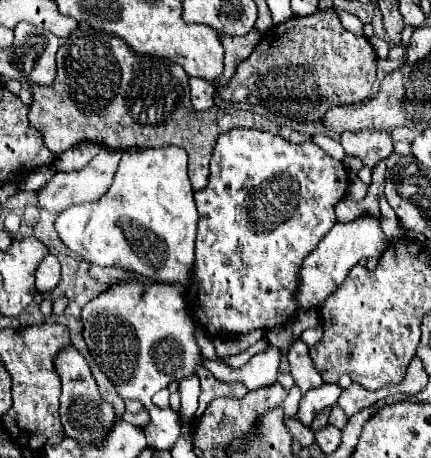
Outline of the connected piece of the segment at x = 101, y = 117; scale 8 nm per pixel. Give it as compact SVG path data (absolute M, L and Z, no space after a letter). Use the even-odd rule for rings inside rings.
M76 29L58 49L58 77L50 87L32 87L34 101L30 105L30 125L36 127L46 147L60 155L80 141L96 141L112 149L130 147L164 147L178 145L188 153L190 181L194 191L208 185L208 163L214 143L220 133L234 127L272 131L286 141L304 143L312 141L312 135L280 127L252 111L242 109L214 109L214 115L201 115L190 103L188 75L186 71L162 57L140 55L132 51L124 39Z

